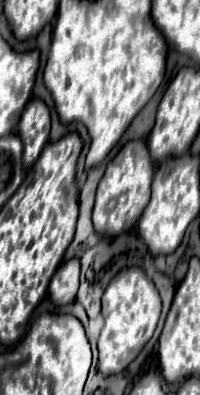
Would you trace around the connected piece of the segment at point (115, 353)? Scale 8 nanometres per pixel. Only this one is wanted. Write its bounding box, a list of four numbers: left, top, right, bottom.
[99,268,161,376]

